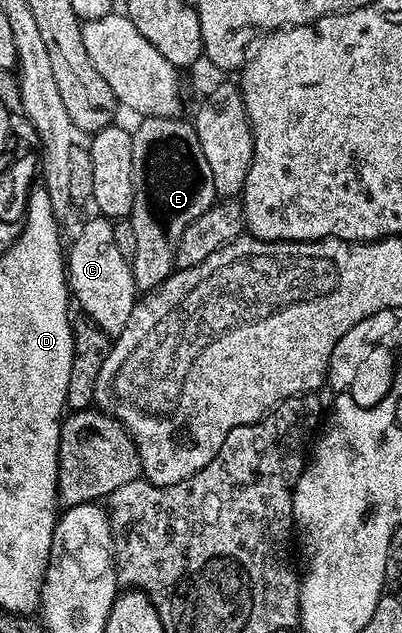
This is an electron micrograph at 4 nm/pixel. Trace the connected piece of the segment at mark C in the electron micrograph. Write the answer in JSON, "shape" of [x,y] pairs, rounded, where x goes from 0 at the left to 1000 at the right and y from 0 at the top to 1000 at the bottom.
{"shape":[[[229,340],[229,344],[201,359],[179,381],[179,389],[164,393],[164,436],[169,455],[182,477],[201,482],[206,499],[229,506],[236,513],[254,517],[271,534],[286,536],[313,517],[323,506],[323,491],[333,491],[343,474],[343,458],[333,447],[333,434],[321,408],[294,397],[294,382],[284,379],[284,354],[256,340]]]}

